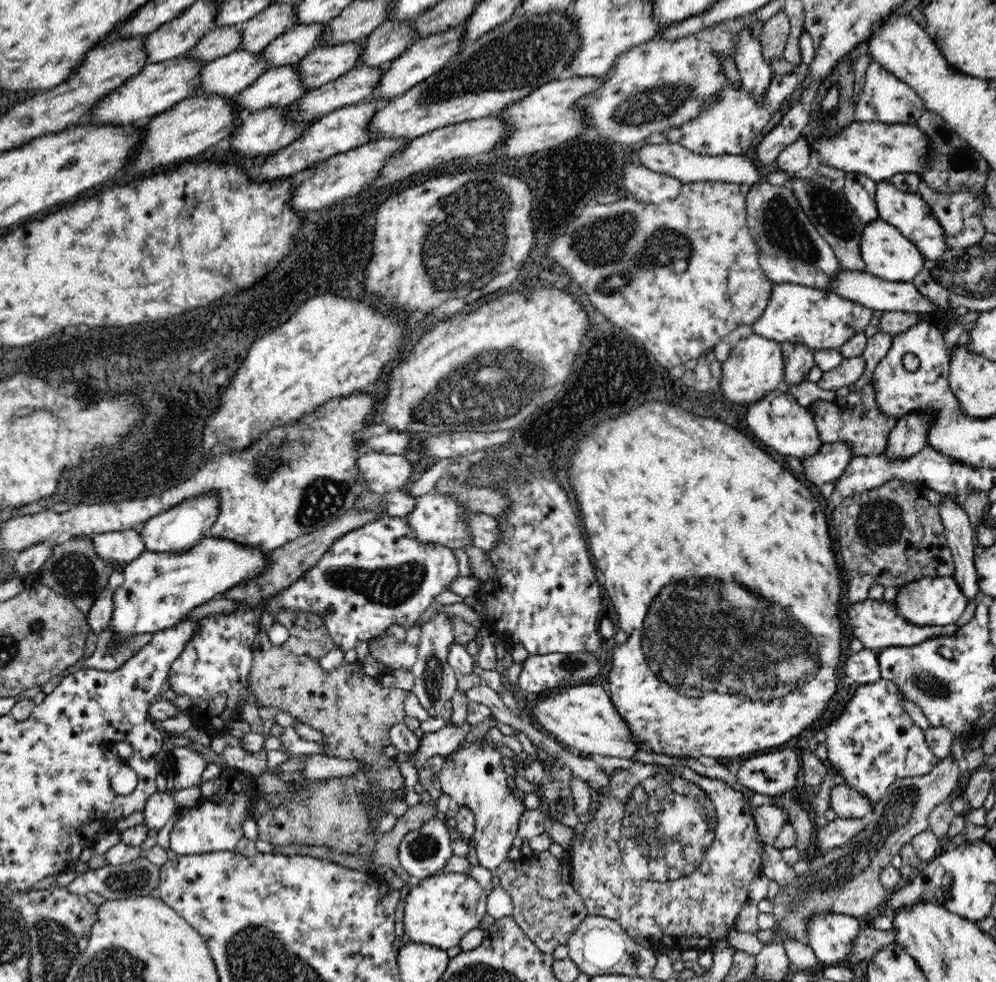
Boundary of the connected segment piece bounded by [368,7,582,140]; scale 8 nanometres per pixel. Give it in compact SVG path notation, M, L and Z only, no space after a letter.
M519 7L508 21L468 42L440 72L422 80L408 92L389 99L382 108L376 110L368 124L368 131L370 135L376 135L374 140L382 137L415 139L438 128L497 114L506 106L526 98L543 84L572 77L568 64L574 60L574 54L580 46L582 37L577 34L577 26L568 17L567 9L530 15L522 13L522 7Z

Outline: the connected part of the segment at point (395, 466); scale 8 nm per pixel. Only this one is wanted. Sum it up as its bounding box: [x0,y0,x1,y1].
[357,450,416,495]

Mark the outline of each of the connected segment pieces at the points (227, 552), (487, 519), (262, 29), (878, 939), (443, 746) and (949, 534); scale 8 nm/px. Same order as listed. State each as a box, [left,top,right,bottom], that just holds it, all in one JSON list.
[[108,537,270,643],[466,513,502,551],[238,3,296,53],[846,930,896,966],[409,721,471,770],[934,497,979,603]]

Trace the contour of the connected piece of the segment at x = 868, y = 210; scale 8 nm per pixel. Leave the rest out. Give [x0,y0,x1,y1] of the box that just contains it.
[843,172,880,223]

